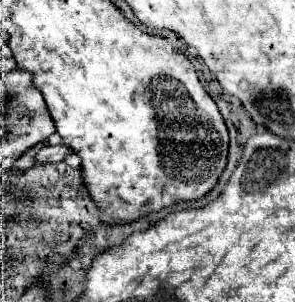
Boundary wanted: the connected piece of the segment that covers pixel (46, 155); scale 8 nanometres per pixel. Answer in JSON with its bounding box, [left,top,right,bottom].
[34,146,68,162]

